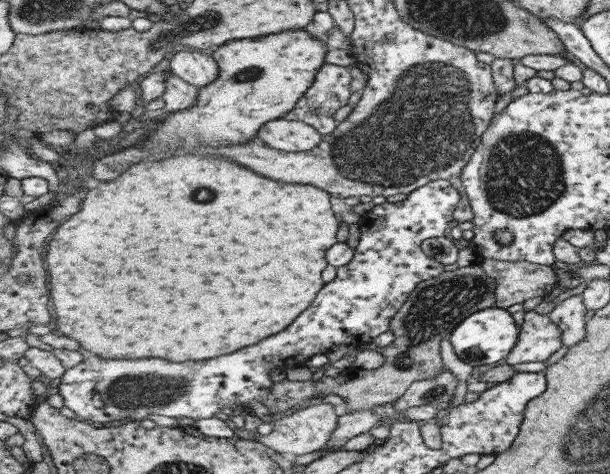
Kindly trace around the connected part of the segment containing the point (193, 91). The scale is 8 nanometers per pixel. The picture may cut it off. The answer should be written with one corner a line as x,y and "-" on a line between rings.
171,71
162,73
167,76
167,91
162,96
165,101
162,112
172,114
196,106
201,91
197,86
186,82

